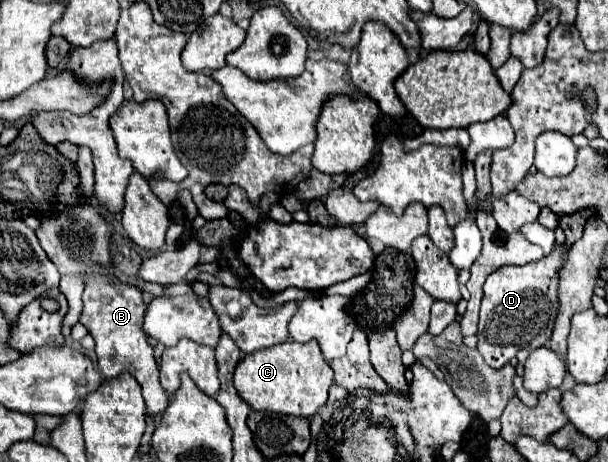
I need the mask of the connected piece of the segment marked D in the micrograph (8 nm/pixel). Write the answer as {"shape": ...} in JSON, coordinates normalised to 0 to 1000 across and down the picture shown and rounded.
{"shape":[[[931,530],[914,535],[901,556],[855,574],[855,578],[826,578],[813,587],[796,617],[796,647],[793,647],[793,669],[789,669],[789,699],[786,699],[786,747],[783,755],[796,773],[796,781],[822,799],[832,790],[855,755],[885,755],[901,742],[908,712],[911,712],[911,690],[918,677],[918,647],[914,647],[914,626],[918,626],[918,587],[931,569],[934,539]]]}

